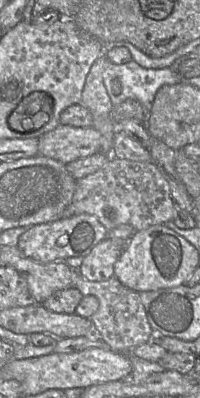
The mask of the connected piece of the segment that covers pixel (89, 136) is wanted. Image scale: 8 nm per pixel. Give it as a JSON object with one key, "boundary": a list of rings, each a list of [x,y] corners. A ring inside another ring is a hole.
{"boundary":[[[59,125],[39,137],[38,154],[67,164],[101,151],[101,134],[93,127]]]}

